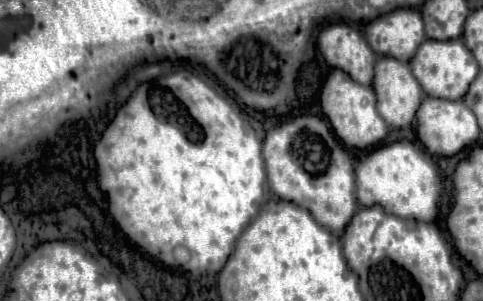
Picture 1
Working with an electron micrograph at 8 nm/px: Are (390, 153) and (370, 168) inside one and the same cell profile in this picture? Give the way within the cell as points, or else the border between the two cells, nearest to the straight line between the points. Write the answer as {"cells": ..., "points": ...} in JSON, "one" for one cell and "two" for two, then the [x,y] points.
{"cells":"one","points":[[378,159]]}

